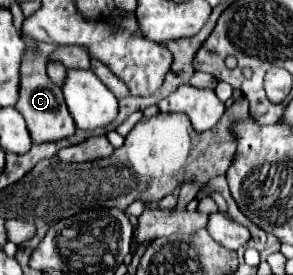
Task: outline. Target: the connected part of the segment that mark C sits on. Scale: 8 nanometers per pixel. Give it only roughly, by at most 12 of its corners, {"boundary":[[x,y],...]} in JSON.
{"boundary":[[38,43],[20,67],[16,109],[34,143],[72,137],[62,89],[46,75],[56,45]]}

